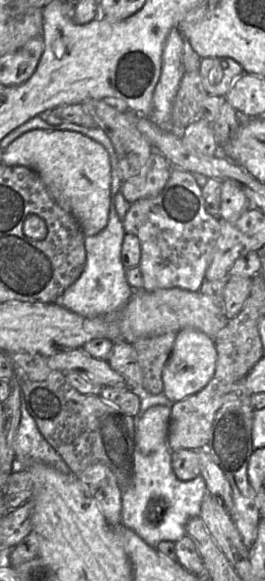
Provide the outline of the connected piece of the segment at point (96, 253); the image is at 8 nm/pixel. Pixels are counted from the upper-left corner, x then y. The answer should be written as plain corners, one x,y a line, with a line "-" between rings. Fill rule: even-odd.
110,199
109,219
106,227
98,234
85,237
86,265
78,280
68,287
58,297
55,303
83,317
94,318
101,315
109,315
122,308
134,294
134,290
126,279
126,268
121,260
122,243
126,232
123,227
123,220
117,214
115,200

